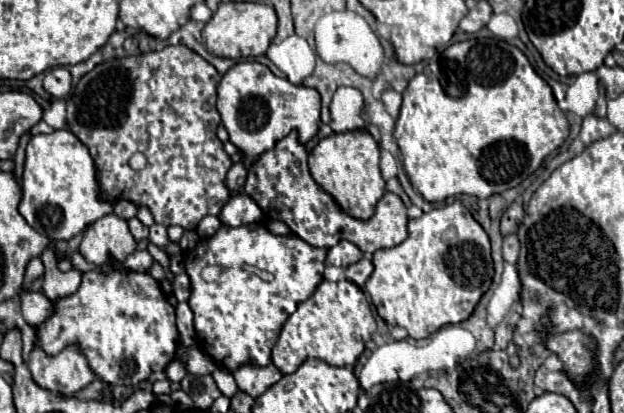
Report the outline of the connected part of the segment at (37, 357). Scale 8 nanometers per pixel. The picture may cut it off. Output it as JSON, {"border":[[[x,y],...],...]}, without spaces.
{"border":[[[35,341],[29,353],[29,371],[39,387],[61,395],[75,395],[95,381],[95,373],[79,345],[69,345],[59,355],[51,357]]]}

